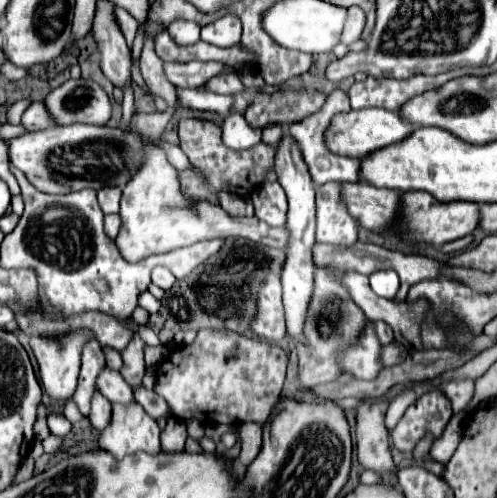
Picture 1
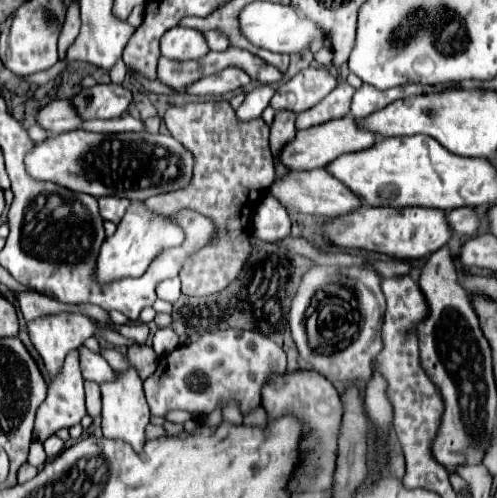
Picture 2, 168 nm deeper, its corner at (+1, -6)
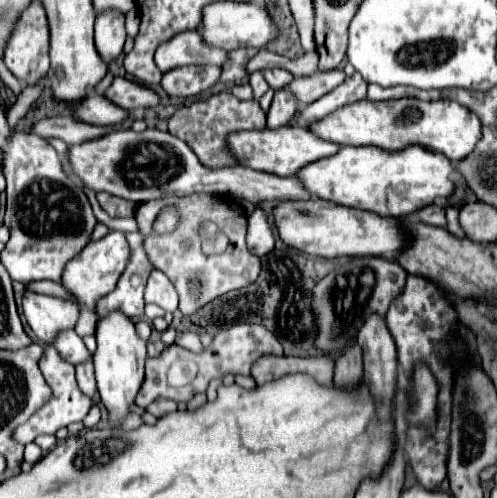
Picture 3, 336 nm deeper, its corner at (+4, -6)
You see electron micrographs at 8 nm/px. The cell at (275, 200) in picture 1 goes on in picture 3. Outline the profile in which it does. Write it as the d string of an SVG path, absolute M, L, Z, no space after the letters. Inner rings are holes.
M256 209L248 219L246 245L256 257L264 257L274 249L274 225L262 209Z

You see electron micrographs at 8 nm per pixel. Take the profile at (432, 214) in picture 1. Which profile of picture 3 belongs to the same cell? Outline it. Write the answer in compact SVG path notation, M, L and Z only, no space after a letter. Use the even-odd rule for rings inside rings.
M296 199L280 201L274 209L274 225L280 239L298 251L318 257L386 257L394 259L400 249L404 249L406 235L392 217L378 217L376 213L366 213L360 209L342 207L322 199Z

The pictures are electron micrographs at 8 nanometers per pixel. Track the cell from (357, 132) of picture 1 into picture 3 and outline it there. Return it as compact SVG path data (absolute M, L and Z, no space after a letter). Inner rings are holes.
M300 125L280 127L280 129L268 129L266 127L262 131L232 131L228 135L226 143L228 143L228 151L236 157L236 161L240 165L252 167L256 171L272 173L272 175L282 175L282 177L296 175L304 165L318 161L322 157L334 155L340 149L340 145L318 139L306 127L300 127Z

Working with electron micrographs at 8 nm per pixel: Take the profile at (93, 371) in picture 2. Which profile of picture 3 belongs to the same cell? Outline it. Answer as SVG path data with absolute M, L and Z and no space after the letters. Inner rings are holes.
M66 329L66 331L60 331L56 335L56 339L52 341L52 347L60 353L60 357L72 365L76 363L82 363L84 359L90 357L88 349L84 347L82 339L76 335L76 331L72 329Z

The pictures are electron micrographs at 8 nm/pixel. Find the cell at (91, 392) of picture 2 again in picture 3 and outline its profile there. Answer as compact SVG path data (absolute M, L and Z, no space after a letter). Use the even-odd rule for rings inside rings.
M92 359L76 365L76 381L84 395L94 397L96 395L96 381L94 381L94 365Z

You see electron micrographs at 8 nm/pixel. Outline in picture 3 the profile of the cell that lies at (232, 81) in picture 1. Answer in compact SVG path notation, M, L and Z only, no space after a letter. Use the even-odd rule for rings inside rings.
M334 69L334 71L326 71L326 73L318 71L312 77L296 77L290 85L286 85L286 89L298 97L300 105L308 105L308 103L320 99L322 95L326 95L328 91L336 89L344 79L346 79L346 75L342 69Z

